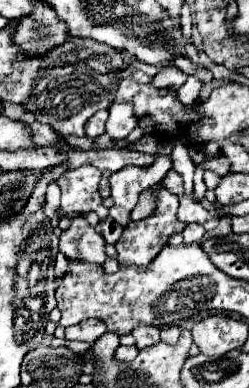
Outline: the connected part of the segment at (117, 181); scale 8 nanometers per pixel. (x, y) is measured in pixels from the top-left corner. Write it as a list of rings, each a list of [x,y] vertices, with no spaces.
[[[158,156],[158,158],[160,162],[150,166],[150,170],[138,170],[136,166],[128,166],[126,170],[114,172],[110,176],[112,198],[114,198],[114,206],[110,208],[110,218],[118,222],[122,228],[130,224],[130,212],[136,206],[140,192],[162,182],[166,172],[172,168],[170,156]]]

